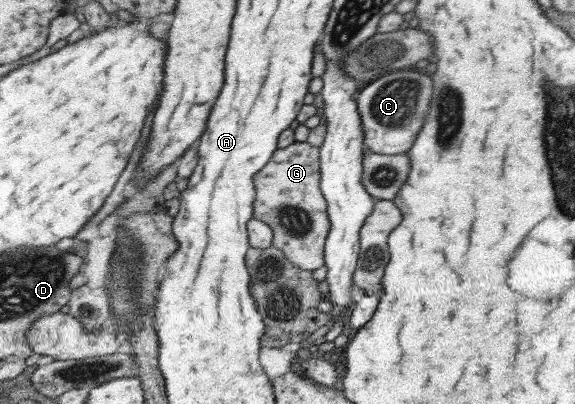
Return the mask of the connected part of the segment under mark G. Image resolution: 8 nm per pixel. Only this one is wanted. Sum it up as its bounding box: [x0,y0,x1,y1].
[254,141,331,271]

